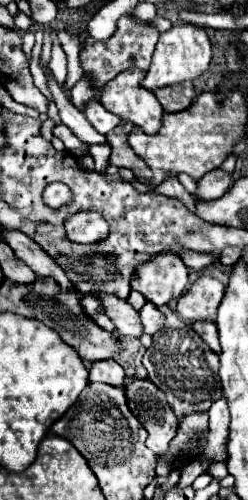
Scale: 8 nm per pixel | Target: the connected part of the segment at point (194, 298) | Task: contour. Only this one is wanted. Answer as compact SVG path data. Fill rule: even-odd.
M201 275L177 301L177 315L189 321L217 319L217 307L225 295L225 285L215 277Z

